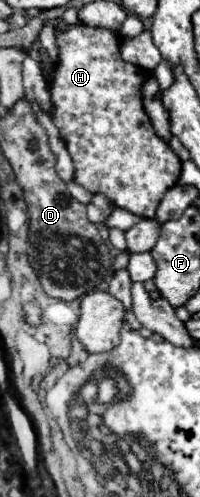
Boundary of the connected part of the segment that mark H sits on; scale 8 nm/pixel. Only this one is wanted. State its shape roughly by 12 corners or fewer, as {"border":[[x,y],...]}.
{"border":[[59,23],[75,181],[153,219],[181,173],[121,39]]}

